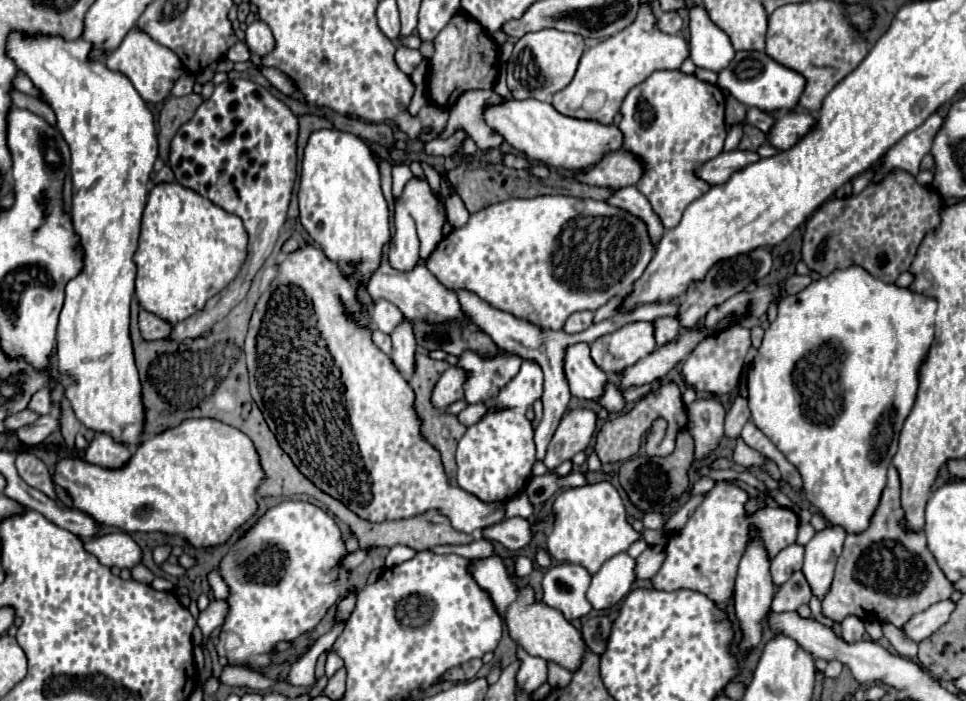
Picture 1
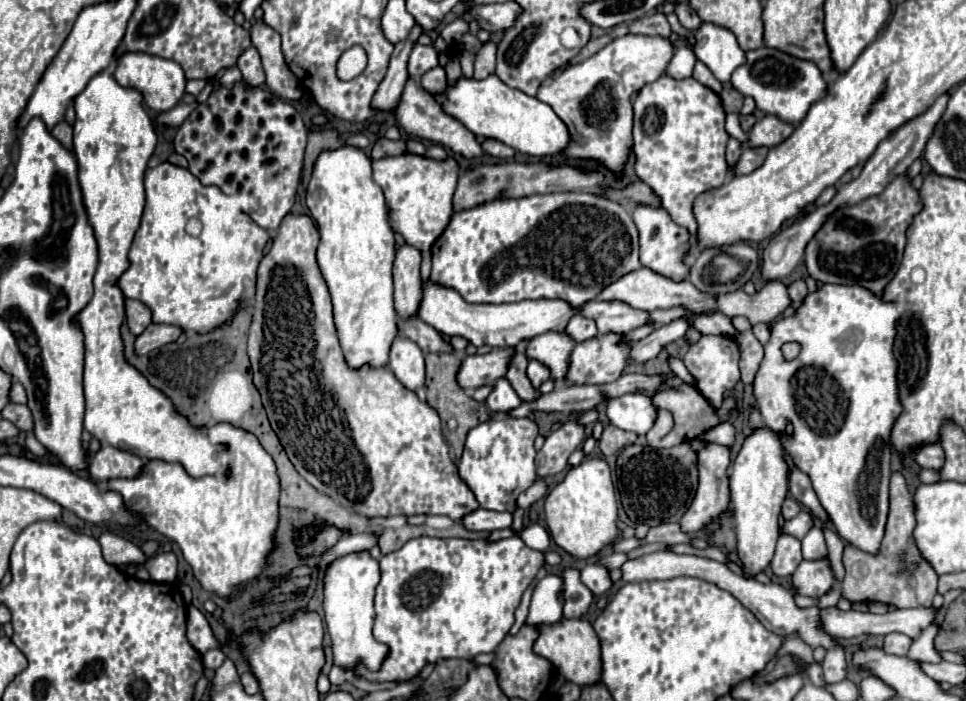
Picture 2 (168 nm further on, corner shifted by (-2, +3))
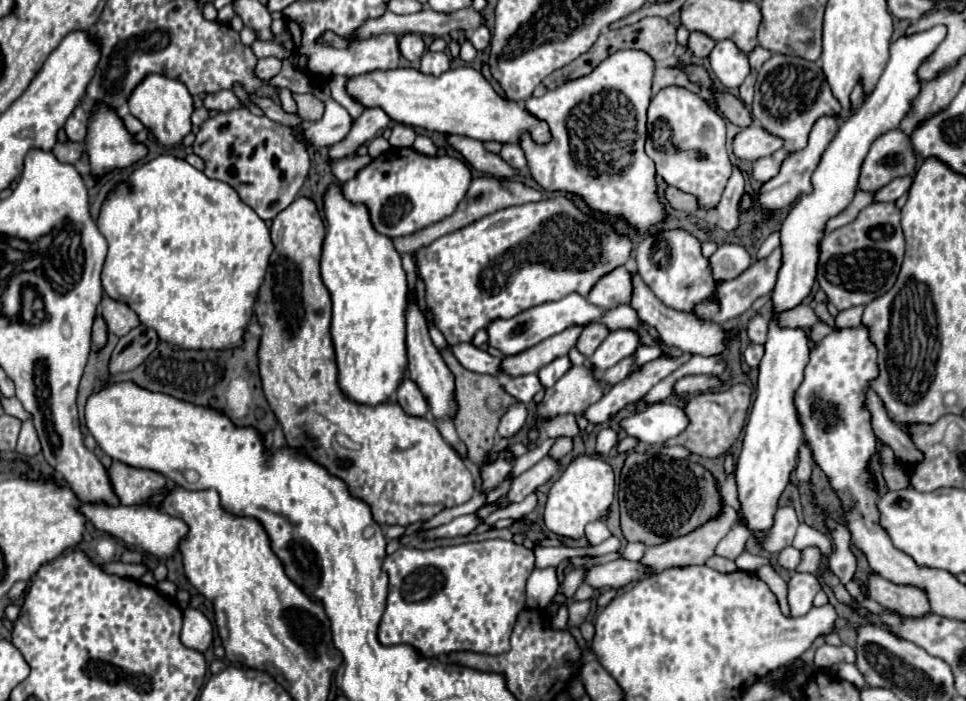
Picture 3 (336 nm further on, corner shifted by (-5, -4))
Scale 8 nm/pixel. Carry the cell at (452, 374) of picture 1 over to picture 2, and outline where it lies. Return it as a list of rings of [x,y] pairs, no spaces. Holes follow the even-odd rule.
[[[494,349],[488,355],[468,355],[458,369],[456,383],[462,389],[492,385],[498,377],[504,377],[506,357],[510,357],[510,349]]]

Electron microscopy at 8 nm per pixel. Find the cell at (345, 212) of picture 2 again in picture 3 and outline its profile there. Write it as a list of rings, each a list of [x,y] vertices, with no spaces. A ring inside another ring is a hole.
[[[331,186],[325,194],[327,236],[323,242],[321,276],[331,294],[331,338],[337,356],[337,378],[341,392],[359,404],[381,404],[391,400],[397,386],[407,374],[405,348],[405,312],[407,312],[407,278],[401,266],[401,256],[387,236],[381,236],[369,220],[363,204],[349,204],[339,186]]]

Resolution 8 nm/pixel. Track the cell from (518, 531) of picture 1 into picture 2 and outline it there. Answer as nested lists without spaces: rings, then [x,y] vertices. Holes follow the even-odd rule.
[[[476,509],[474,513],[462,519],[464,527],[470,531],[494,531],[494,529],[510,529],[512,513],[494,513],[488,509]]]

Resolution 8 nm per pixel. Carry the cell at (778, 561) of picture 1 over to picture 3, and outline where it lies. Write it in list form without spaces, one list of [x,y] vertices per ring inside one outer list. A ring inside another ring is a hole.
[[[787,546],[779,554],[779,566],[785,568],[785,570],[789,570],[789,572],[793,572],[797,568],[799,560],[801,560],[801,552],[797,548],[793,548],[793,546]]]

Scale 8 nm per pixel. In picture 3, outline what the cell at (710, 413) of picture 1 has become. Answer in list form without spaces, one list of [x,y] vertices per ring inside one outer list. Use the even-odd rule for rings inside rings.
[[[723,504],[721,516],[717,520],[709,520],[709,524],[703,524],[701,528],[697,528],[697,532],[691,532],[689,536],[681,536],[677,540],[669,540],[669,544],[659,544],[657,548],[647,548],[643,558],[639,560],[639,564],[643,564],[649,572],[663,572],[667,568],[675,568],[675,566],[687,566],[687,564],[705,564],[707,558],[715,556],[715,548],[719,544],[719,540],[733,528],[733,524],[739,522],[739,514],[729,508],[727,504]]]

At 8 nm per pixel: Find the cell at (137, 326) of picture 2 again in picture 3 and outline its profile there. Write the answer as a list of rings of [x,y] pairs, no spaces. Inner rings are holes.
[[[107,294],[103,296],[101,304],[99,304],[99,314],[107,324],[107,330],[113,332],[115,336],[125,336],[125,332],[129,332],[131,328],[135,328],[139,324],[137,314],[123,302],[117,302],[113,298],[109,298]]]

